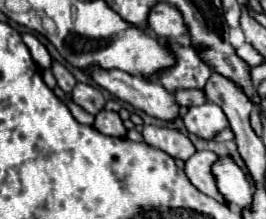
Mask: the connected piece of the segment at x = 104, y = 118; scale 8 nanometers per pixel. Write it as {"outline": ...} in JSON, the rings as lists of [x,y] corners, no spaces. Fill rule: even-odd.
{"outline":[[[102,110],[96,116],[94,128],[102,134],[108,134],[108,136],[124,136],[126,134],[126,128],[124,128],[120,116],[116,112],[108,112],[108,110]]]}

